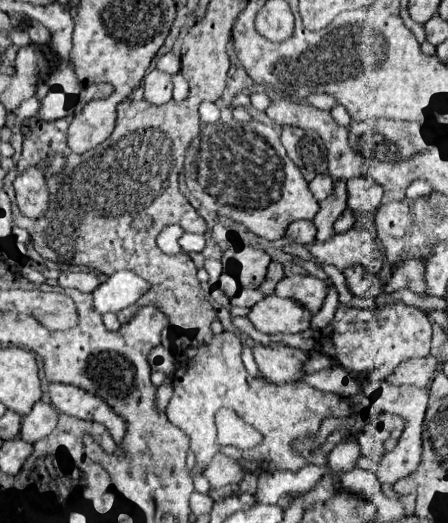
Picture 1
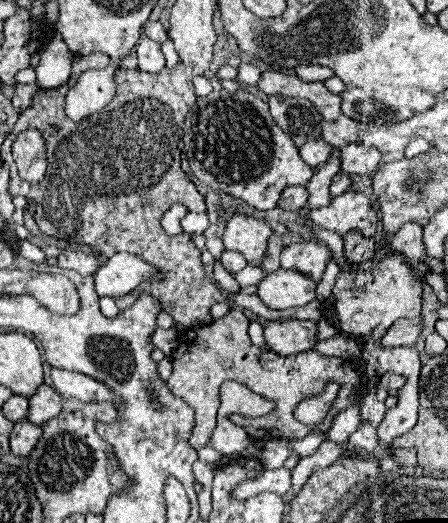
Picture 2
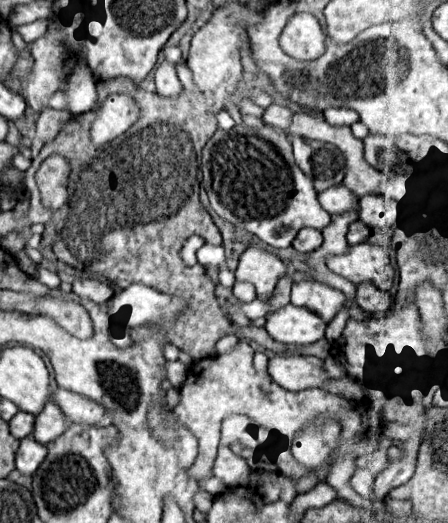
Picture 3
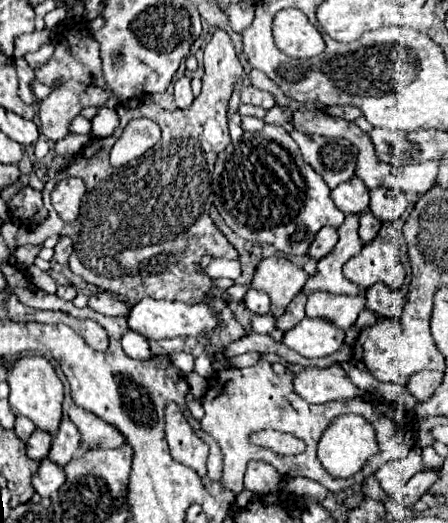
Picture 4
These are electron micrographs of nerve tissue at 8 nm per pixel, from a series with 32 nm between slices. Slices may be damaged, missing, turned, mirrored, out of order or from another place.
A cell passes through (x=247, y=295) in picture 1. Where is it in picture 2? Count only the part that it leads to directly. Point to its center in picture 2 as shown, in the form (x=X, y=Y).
(x=252, y=275)

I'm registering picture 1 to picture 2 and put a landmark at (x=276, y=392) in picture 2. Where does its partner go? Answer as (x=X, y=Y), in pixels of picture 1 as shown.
(x=268, y=423)

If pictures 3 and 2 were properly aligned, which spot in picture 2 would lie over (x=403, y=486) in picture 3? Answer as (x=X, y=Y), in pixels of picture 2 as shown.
(x=407, y=435)

